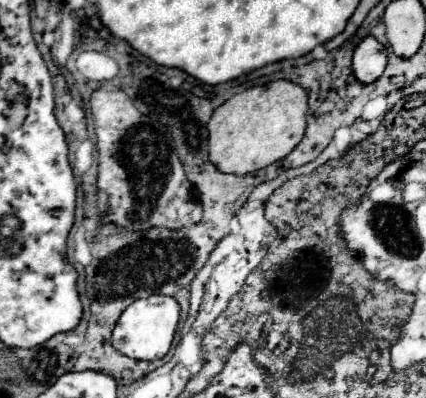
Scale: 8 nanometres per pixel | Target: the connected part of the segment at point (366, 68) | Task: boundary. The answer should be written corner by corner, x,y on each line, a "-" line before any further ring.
374,37
362,39
362,43
354,49
354,57
352,57
354,77
364,85
374,83
376,79
382,77
386,69
386,59
388,57
384,45
380,45

